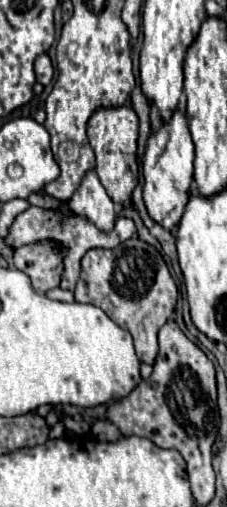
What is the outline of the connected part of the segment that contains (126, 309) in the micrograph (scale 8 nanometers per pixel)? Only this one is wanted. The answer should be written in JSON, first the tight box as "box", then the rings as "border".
{"box":[74,236,178,364],"border":[[[132,236],[130,240],[118,244],[118,248],[98,248],[86,252],[74,296],[78,302],[102,308],[120,328],[128,330],[134,338],[138,358],[146,364],[154,364],[158,354],[158,330],[174,314],[178,300],[177,285],[162,254],[154,246],[146,244],[138,236]]]}

